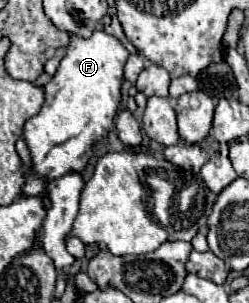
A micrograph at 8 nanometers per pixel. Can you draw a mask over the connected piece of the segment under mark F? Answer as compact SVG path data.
M96 30L88 40L70 38L68 54L52 80L44 86L46 102L42 110L24 126L24 140L30 148L34 168L26 172L22 194L38 196L48 180L82 172L94 154L94 144L102 142L114 126L114 116L120 104L122 68L128 60L128 50L104 30Z

